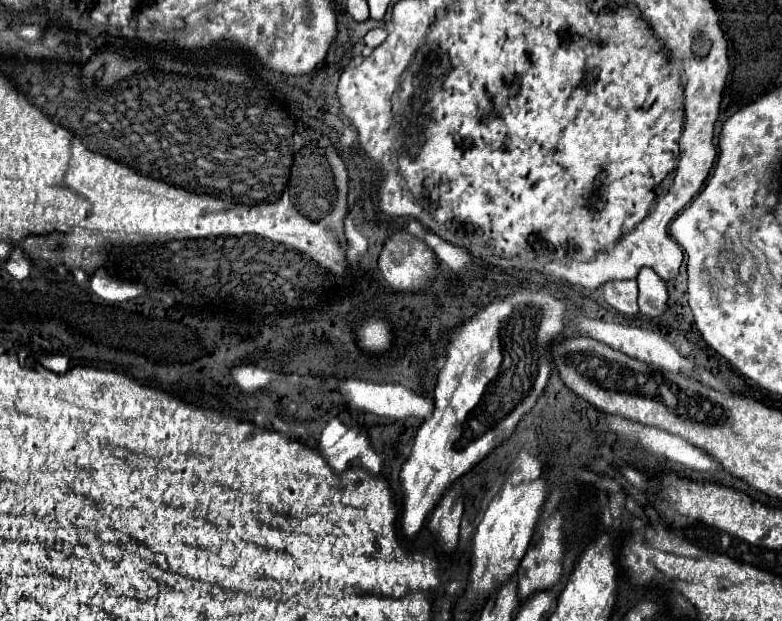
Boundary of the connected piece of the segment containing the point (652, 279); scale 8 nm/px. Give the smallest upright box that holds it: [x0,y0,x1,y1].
[637,268,667,316]

